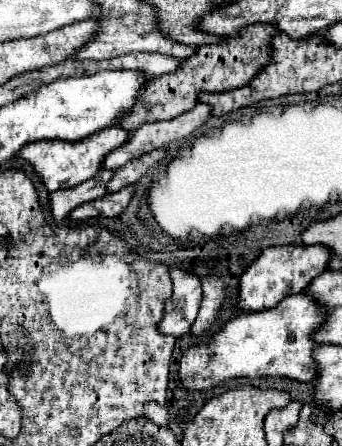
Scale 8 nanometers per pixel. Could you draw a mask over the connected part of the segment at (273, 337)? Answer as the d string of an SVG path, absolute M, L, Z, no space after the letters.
M303 292L295 296L287 296L277 306L261 312L241 312L237 318L229 320L225 328L217 332L209 344L193 346L183 354L179 362L181 384L187 390L207 390L235 376L249 376L249 378L287 376L301 382L315 382L315 378L319 378L319 372L317 372L319 366L315 366L315 358L313 358L313 350L317 346L315 342L311 342L311 330L315 330L319 322L323 322L323 314L319 314L319 306L315 306L315 302L311 302L311 298L307 298L307 294Z

